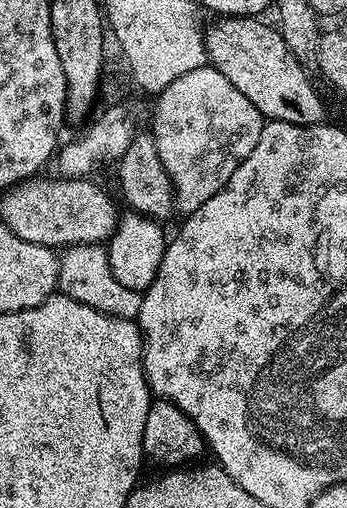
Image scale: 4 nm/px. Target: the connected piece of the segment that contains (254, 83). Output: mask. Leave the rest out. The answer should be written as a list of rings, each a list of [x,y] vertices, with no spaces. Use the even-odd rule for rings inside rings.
[[[222,16],[214,25],[205,29],[206,59],[209,67],[220,70],[256,110],[266,120],[279,120],[293,124],[321,124],[327,119],[326,104],[318,93],[316,85],[310,81],[311,73],[288,50],[288,42],[284,42],[281,31],[273,23],[265,24],[265,19],[256,16]]]

